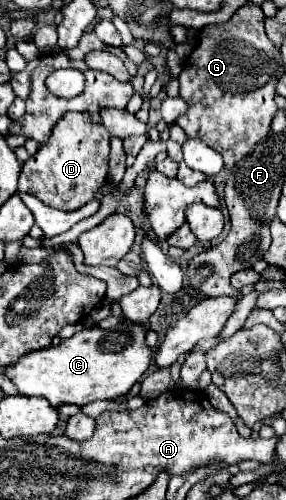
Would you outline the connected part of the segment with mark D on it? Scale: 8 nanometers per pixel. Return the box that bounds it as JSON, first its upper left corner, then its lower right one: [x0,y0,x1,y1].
[18,112,110,210]

